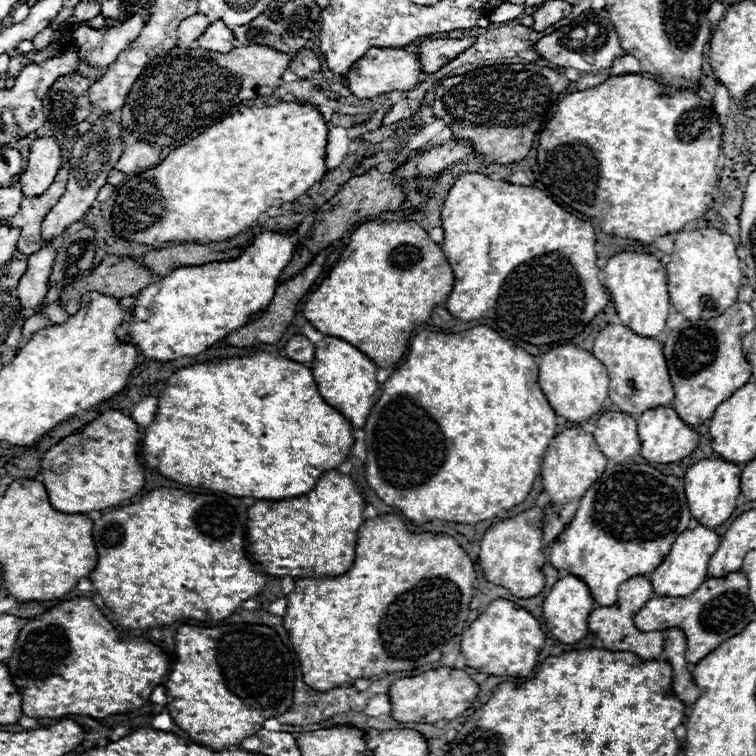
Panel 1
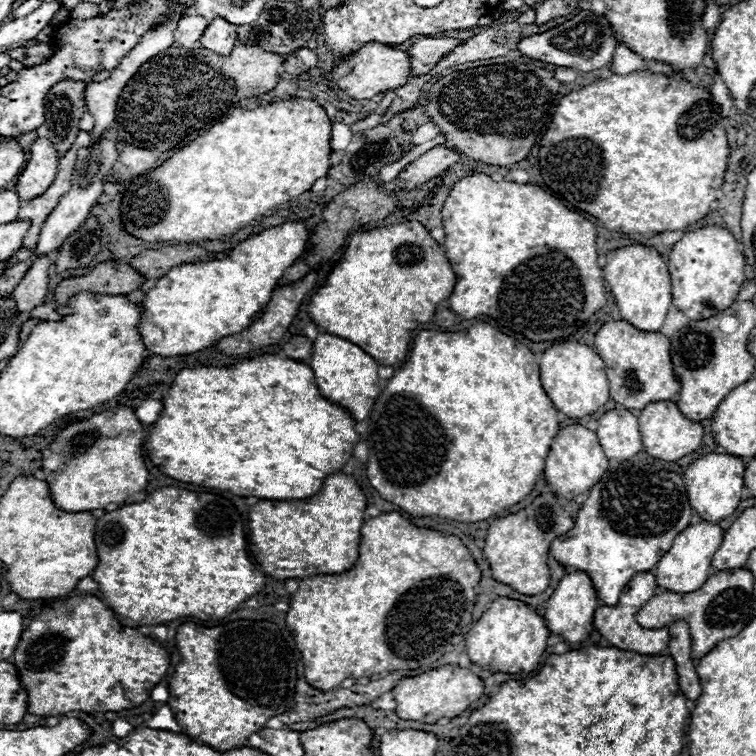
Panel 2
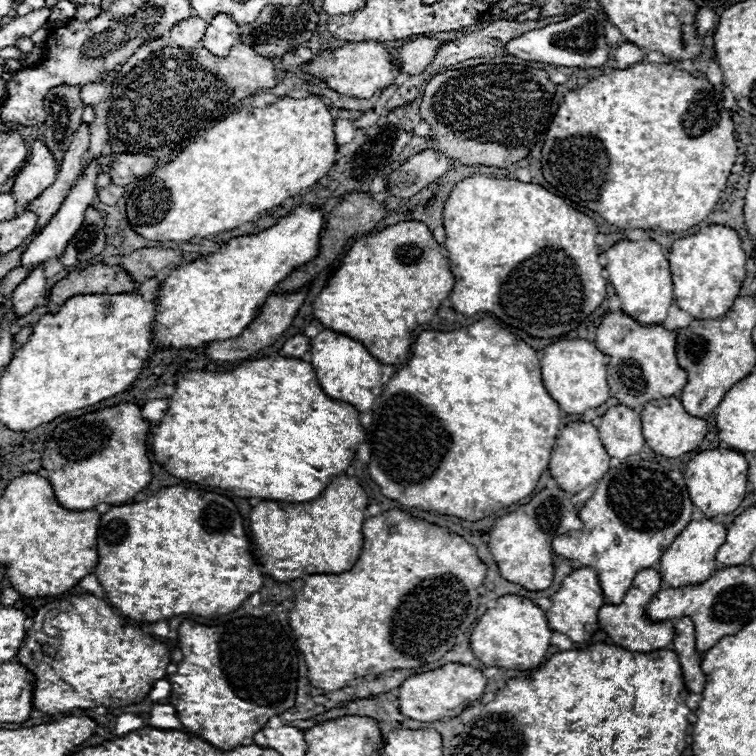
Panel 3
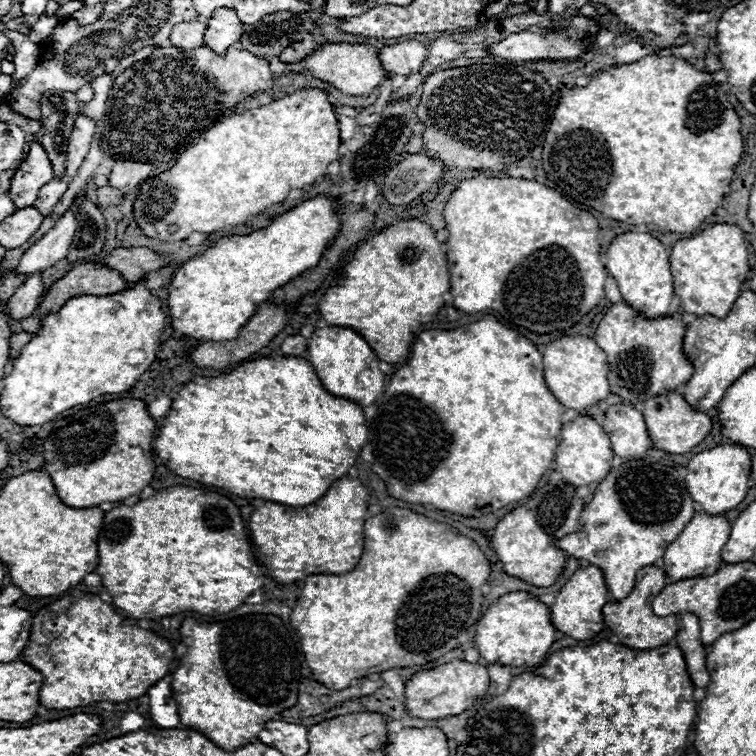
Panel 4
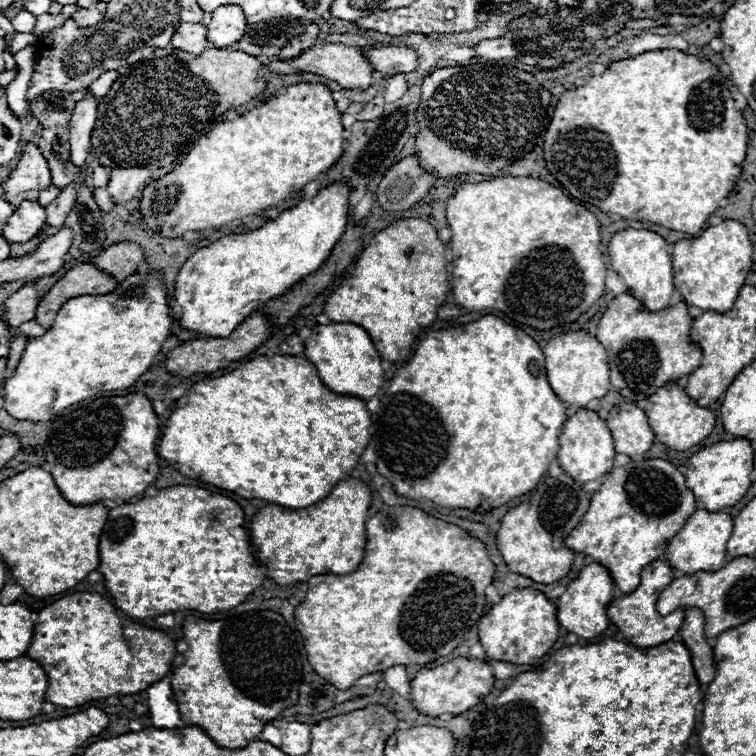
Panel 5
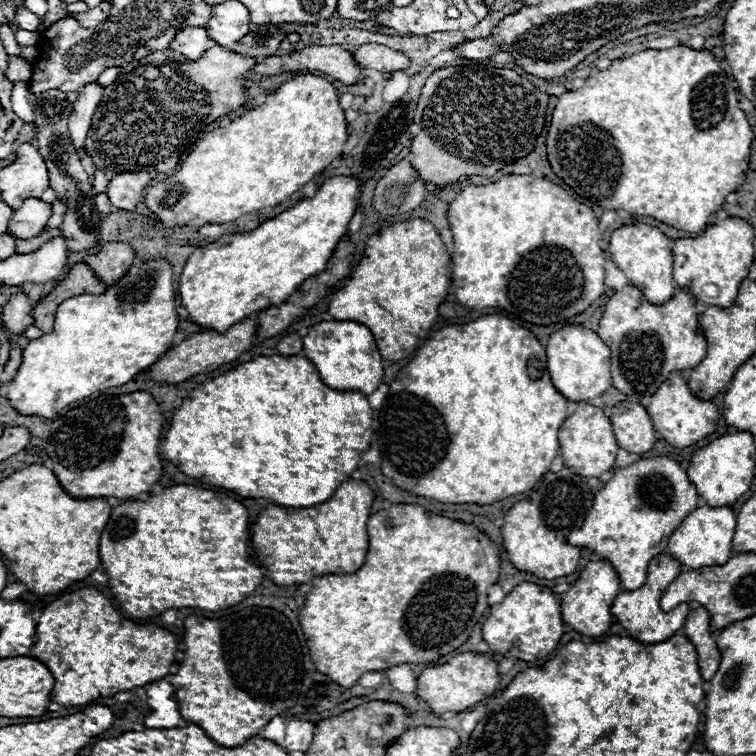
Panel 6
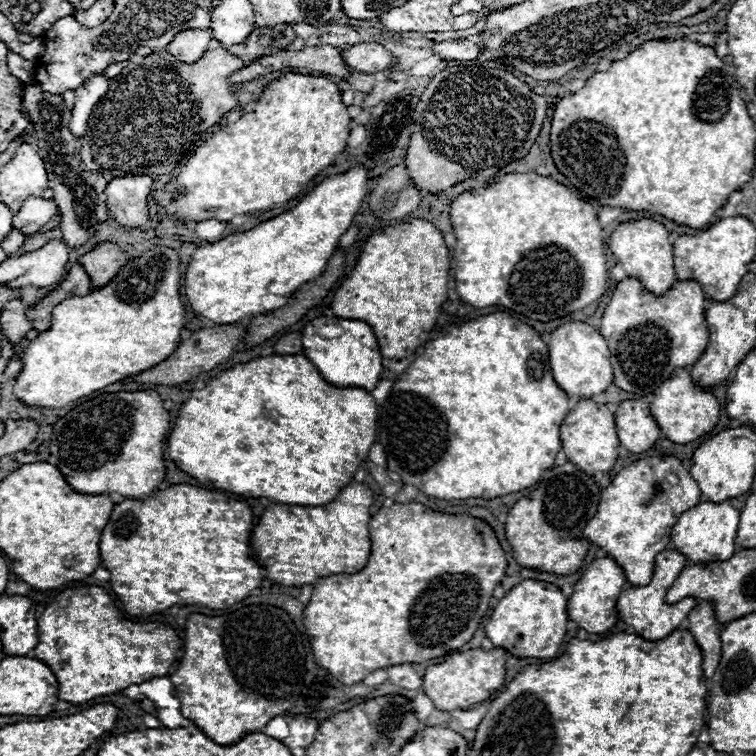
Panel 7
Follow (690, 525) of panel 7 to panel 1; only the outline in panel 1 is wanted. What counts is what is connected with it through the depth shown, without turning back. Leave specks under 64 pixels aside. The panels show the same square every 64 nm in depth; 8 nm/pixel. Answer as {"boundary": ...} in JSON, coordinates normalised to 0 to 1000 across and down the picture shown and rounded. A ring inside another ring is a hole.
{"boundary":[[[921,696],[918,701],[907,701],[902,704],[902,709],[897,709],[897,714],[889,720],[886,733],[881,735],[878,746],[870,749],[857,765],[862,770],[865,786],[868,788],[886,788],[886,791],[899,791],[899,788],[910,788],[918,780],[923,780],[923,775],[934,767],[934,751],[937,751],[937,741],[939,735],[947,730],[952,720],[952,709],[944,701]]]}

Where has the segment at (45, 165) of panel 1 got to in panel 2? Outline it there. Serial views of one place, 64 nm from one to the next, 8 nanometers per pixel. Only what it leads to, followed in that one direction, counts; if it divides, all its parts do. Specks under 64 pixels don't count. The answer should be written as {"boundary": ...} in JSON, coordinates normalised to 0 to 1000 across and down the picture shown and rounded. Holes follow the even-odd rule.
{"boundary":[[[50,183],[40,193],[40,212],[29,230],[24,233],[21,254],[26,265],[42,265],[61,254],[61,249],[74,235],[74,220],[79,214],[79,206],[71,196],[71,190],[63,183]]]}

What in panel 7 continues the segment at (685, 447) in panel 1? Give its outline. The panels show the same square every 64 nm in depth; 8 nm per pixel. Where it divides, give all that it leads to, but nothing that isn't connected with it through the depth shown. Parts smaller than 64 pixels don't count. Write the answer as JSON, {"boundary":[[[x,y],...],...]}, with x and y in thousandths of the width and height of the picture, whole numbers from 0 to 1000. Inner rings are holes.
{"boundary":[[[897,487],[865,519],[865,526],[860,532],[860,545],[862,545],[870,566],[886,585],[910,587],[910,585],[918,585],[921,579],[926,579],[929,574],[939,571],[947,563],[950,550],[952,550],[952,534],[942,524],[942,519],[934,519],[915,505],[913,492],[907,487]]]}

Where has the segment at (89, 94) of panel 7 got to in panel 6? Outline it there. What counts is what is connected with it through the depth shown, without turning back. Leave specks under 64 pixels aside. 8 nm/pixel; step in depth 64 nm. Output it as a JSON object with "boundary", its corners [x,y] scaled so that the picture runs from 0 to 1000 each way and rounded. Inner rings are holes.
{"boundary":[[[127,108],[103,119],[103,132],[98,135],[98,146],[95,146],[93,159],[90,159],[93,185],[103,201],[111,198],[114,180],[116,180],[116,172],[122,167],[122,156],[124,156],[124,148],[130,143],[130,135],[135,130],[135,122],[138,119]]]}

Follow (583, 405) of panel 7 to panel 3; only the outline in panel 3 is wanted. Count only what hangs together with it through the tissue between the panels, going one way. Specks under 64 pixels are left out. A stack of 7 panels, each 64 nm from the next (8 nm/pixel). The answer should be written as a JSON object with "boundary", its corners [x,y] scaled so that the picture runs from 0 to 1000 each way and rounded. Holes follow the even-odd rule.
{"boundary":[[[757,558],[749,566],[743,566],[738,574],[738,582],[733,587],[733,595],[730,595],[730,603],[725,611],[725,624],[730,627],[730,632],[735,632],[738,643],[746,651],[765,653],[767,648],[791,638],[804,624],[804,608],[807,608],[807,603],[802,601],[799,590],[794,585],[791,569],[775,558]]]}

